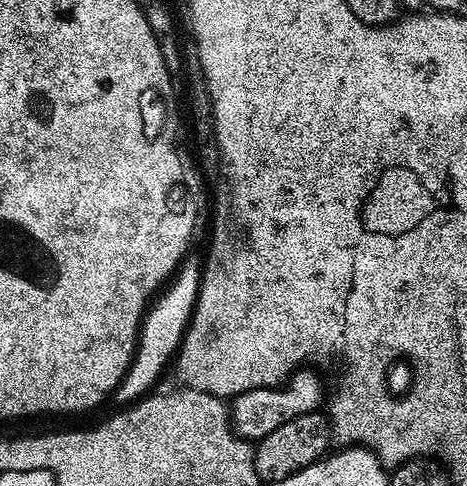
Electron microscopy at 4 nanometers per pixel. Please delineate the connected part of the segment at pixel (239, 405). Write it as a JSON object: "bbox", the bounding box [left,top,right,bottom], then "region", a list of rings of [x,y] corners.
{"bbox":[230,369,325,441],"region":[[[297,369],[281,386],[250,389],[246,393],[235,396],[230,403],[232,429],[242,439],[259,441],[274,433],[274,429],[286,425],[286,421],[294,421],[294,417],[302,417],[311,411],[321,410],[325,402],[323,399],[323,381],[312,372],[312,369]]]}

